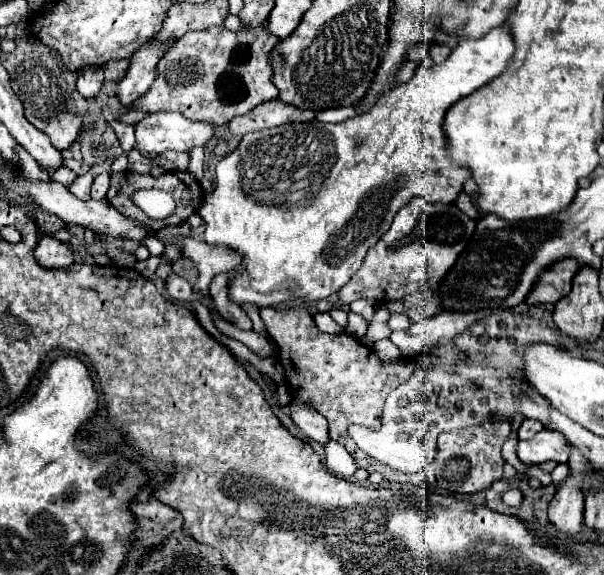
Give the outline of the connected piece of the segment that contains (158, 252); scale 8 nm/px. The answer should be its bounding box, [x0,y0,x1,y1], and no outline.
[141,236,164,256]

